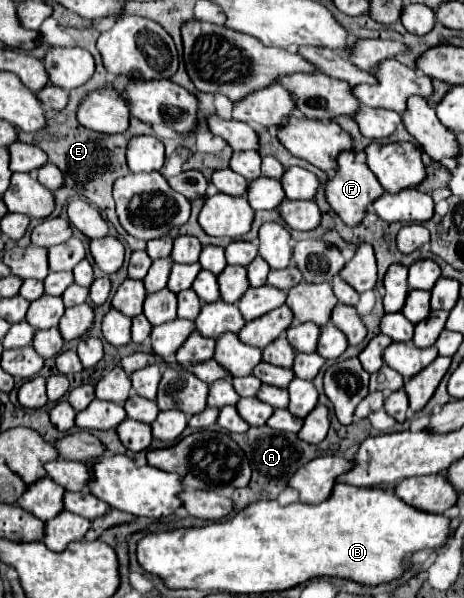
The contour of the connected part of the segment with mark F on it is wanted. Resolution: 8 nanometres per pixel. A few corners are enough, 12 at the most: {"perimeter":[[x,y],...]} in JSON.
{"perimeter":[[353,151],[337,155],[325,199],[351,227],[381,193]]}

